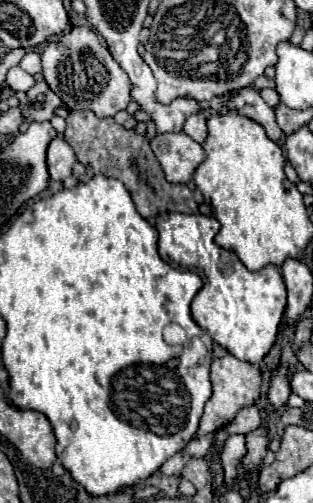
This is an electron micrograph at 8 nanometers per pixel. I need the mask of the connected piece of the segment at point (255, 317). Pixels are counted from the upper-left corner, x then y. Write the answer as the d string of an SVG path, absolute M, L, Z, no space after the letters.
M166 212L156 218L156 230L160 258L172 268L196 272L204 282L190 306L194 322L238 360L260 364L276 342L286 308L286 286L280 270L266 266L260 272L250 272L234 252L216 246L214 236L220 224L214 216Z

